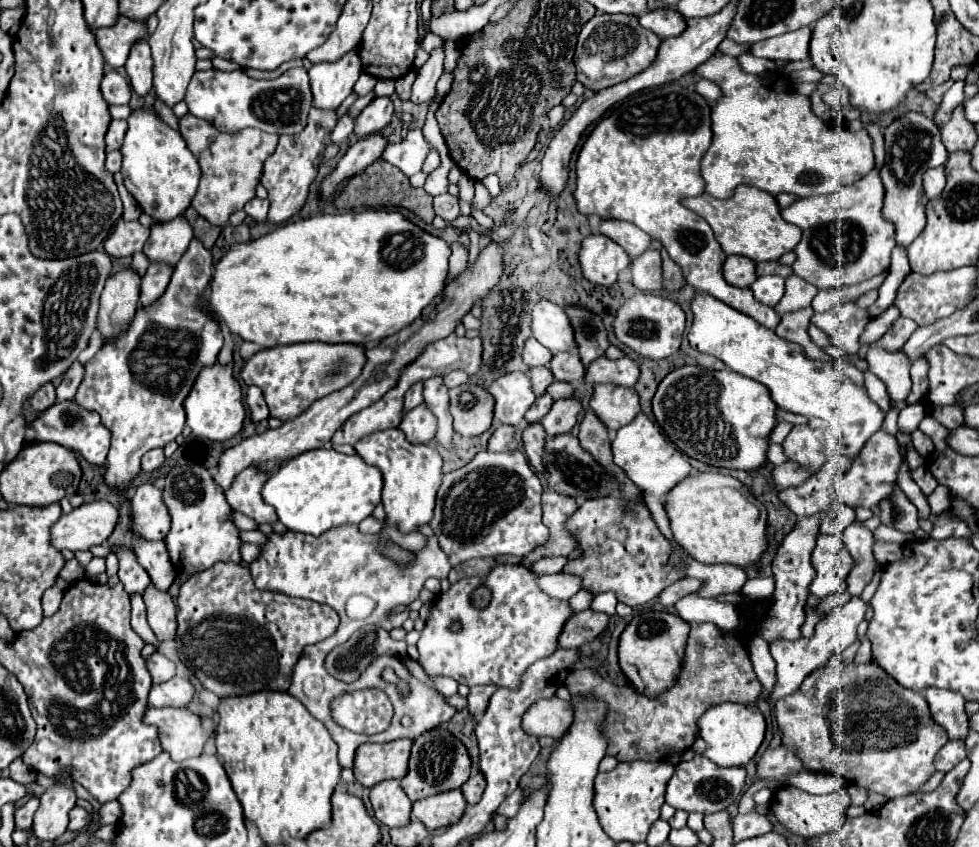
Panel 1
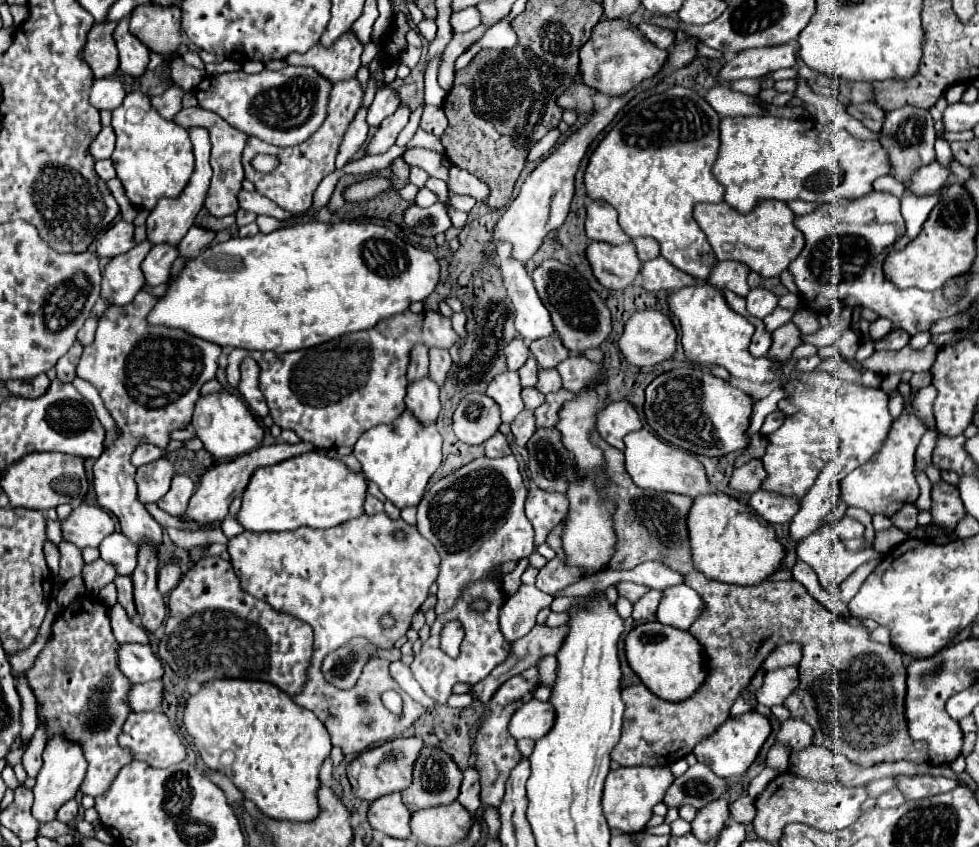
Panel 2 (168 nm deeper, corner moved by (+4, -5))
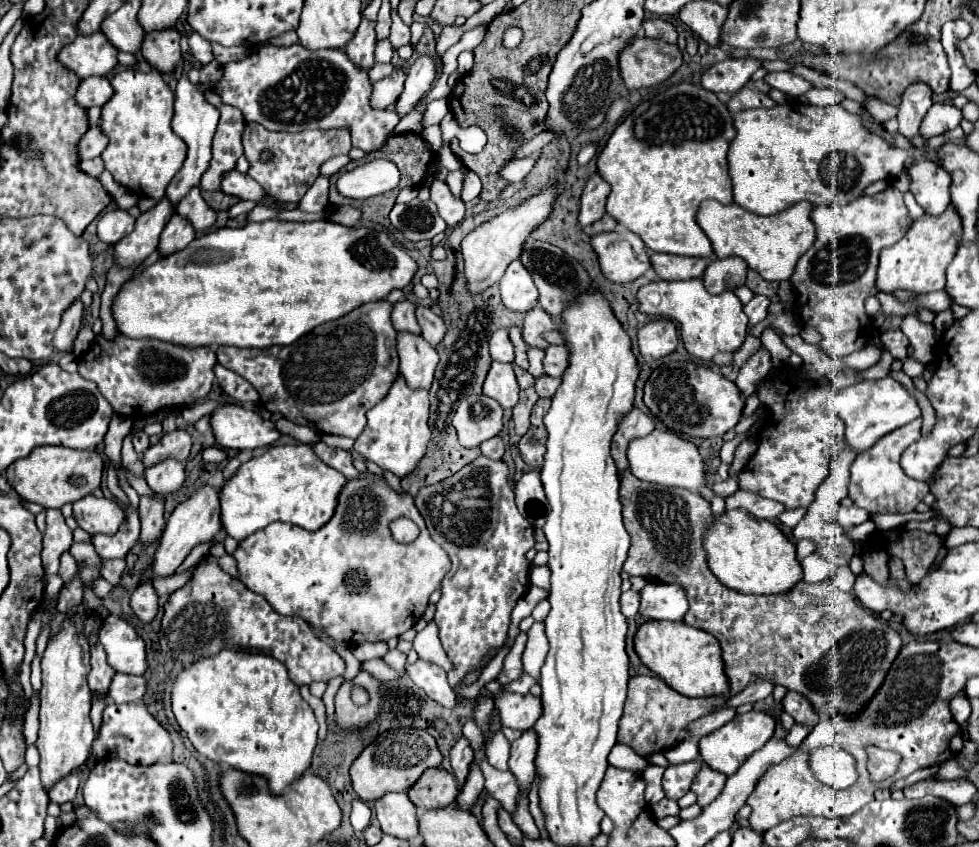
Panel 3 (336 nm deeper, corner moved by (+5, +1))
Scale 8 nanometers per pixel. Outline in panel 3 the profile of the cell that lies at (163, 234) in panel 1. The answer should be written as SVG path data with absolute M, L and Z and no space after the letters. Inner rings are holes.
M185 62L185 72L177 84L177 90L175 90L175 114L173 114L173 132L187 144L189 152L187 152L187 160L181 168L181 172L175 176L175 180L167 186L165 190L165 198L171 202L173 208L179 206L179 202L193 190L193 188L199 188L201 184L201 176L207 172L209 168L209 162L211 162L211 146L213 146L213 134L215 134L215 128L217 128L217 122L219 122L219 110L215 106L211 106L209 102L205 102L203 94L197 90L195 84L191 84L187 80L187 70L191 66Z

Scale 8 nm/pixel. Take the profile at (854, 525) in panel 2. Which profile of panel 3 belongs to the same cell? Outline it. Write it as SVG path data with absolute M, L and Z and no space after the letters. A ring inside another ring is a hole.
M839 506L839 510L837 510L837 522L845 532L863 524L863 522L867 522L867 520L869 520L869 512L865 512L863 508Z

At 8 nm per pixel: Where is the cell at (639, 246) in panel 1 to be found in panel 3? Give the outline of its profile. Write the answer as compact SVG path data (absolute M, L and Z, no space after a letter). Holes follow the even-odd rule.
M593 174L581 196L581 214L579 214L581 228L591 226L593 222L601 220L607 214L605 204L607 204L609 192L611 192L609 184L605 184L597 174Z

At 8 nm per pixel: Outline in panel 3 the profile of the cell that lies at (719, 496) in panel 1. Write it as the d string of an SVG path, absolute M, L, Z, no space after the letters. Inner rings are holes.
M725 510L713 516L713 524L703 534L709 570L729 588L745 594L787 592L801 580L801 564L795 556L793 542L777 524L757 520L745 510Z

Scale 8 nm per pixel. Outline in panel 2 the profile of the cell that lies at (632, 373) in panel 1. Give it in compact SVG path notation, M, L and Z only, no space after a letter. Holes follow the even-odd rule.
M568 356L556 366L562 376L562 386L570 392L580 392L600 372L600 364L586 360L584 356Z

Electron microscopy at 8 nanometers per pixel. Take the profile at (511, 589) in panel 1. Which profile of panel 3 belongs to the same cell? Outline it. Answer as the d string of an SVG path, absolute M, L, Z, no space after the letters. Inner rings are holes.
M417 660L413 664L405 666L405 674L435 702L439 702L445 708L453 708L457 704L455 692L447 684L447 674L441 666L427 662L427 660Z

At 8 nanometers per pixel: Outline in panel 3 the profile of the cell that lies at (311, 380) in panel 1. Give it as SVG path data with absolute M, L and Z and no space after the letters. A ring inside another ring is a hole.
M387 300L365 304L357 308L357 312L349 312L349 316L343 316L341 320L333 320L329 324L323 324L321 328L315 328L313 332L309 332L309 336L303 336L291 346L267 350L217 348L217 360L221 366L243 376L261 394L261 404L269 412L279 412L283 414L283 418L303 426L311 426L313 422L313 430L317 434L339 434L357 438L365 428L365 412L387 396L391 384L399 374L399 356L395 348L397 332L391 324L391 312L393 304Z

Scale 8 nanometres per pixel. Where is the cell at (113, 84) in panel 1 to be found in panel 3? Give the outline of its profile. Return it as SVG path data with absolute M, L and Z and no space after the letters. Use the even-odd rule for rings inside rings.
M93 76L93 78L85 78L81 82L81 86L75 94L75 100L83 108L91 108L91 106L107 104L113 94L115 94L115 90L107 76Z

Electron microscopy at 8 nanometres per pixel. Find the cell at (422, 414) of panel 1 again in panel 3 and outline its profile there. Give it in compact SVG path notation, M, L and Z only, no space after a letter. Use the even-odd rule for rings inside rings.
M399 334L397 336L397 352L401 360L401 376L405 378L409 388L421 388L429 390L433 382L433 372L439 362L439 356L421 336L409 336L409 334Z

